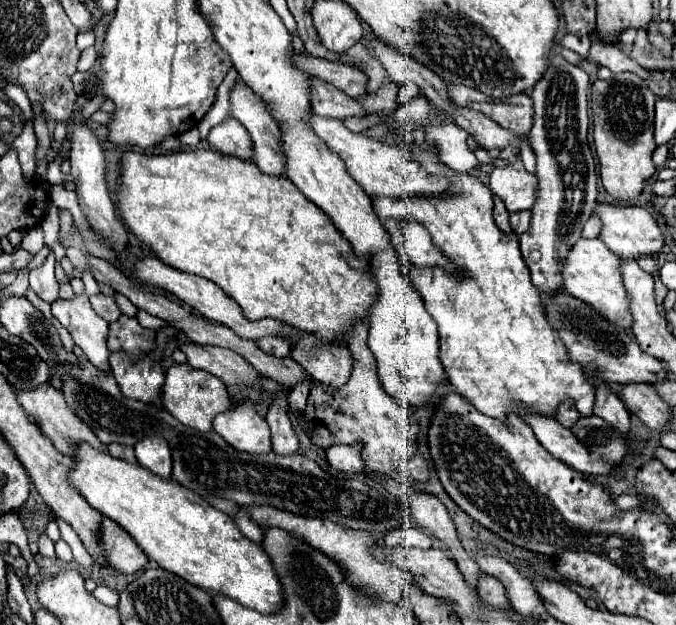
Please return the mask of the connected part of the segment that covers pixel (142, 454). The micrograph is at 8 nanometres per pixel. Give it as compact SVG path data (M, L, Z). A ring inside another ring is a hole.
M141 440L135 446L135 458L141 466L159 474L161 478L171 476L171 452L165 440Z

